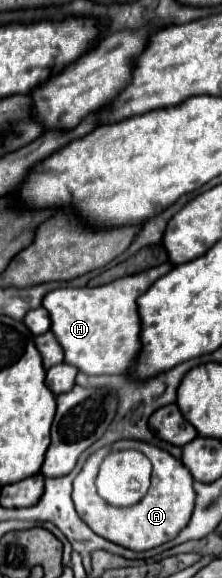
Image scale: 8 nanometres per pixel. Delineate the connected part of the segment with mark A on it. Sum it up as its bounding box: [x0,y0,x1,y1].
[72,439,196,551]

